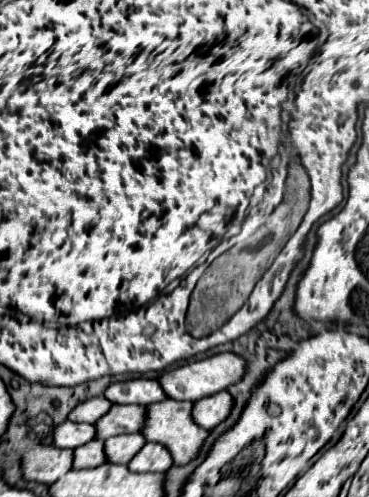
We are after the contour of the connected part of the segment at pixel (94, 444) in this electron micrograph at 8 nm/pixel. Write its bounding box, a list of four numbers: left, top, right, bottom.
[74,440,106,468]

